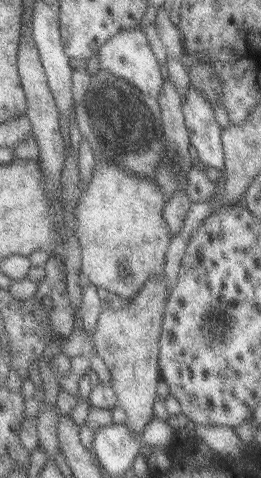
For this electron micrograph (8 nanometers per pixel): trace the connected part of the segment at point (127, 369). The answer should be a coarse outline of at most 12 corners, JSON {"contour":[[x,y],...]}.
{"contour":[[164,274],[90,334],[139,435],[154,417]]}

